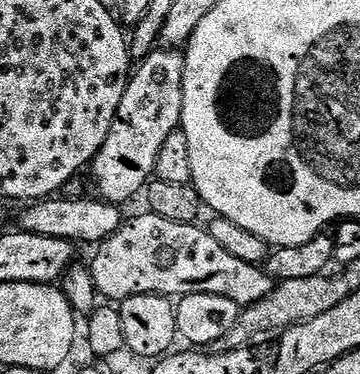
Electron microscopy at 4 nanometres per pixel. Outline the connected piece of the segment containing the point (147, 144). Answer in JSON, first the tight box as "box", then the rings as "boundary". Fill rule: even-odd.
{"box":[91,47,185,207],"boundary":[[[157,47],[153,52],[140,62],[136,66],[135,72],[130,76],[129,85],[125,88],[125,94],[123,95],[123,103],[119,103],[119,111],[115,115],[115,123],[111,127],[111,131],[107,135],[107,139],[103,143],[103,147],[92,159],[91,170],[93,169],[93,185],[97,188],[95,191],[96,196],[101,198],[102,201],[108,201],[109,203],[118,207],[124,206],[124,201],[129,201],[133,196],[140,194],[142,190],[148,186],[151,178],[155,174],[155,163],[159,159],[159,150],[163,148],[163,143],[167,139],[167,135],[171,135],[171,131],[175,131],[181,123],[181,112],[183,111],[183,75],[185,74],[185,55],[184,52],[178,51],[173,47]]]}

